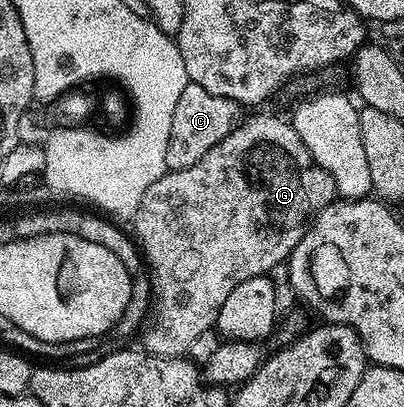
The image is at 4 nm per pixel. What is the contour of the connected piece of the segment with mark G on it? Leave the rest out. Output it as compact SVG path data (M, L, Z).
M261 113L258 117L248 117L246 116L237 124L215 147L211 147L211 151L207 151L207 155L203 155L203 159L199 159L199 163L191 163L191 167L182 169L169 169L159 180L151 183L151 187L147 187L147 191L143 195L143 203L137 208L136 217L132 218L131 225L134 229L132 232L135 234L135 240L147 266L147 272L153 281L151 316L143 329L143 334L145 333L144 352L153 353L157 357L185 357L191 343L195 343L195 339L199 339L199 335L210 332L216 326L219 307L223 307L227 295L231 295L231 291L235 291L235 287L239 287L239 283L243 283L243 279L272 274L274 272L272 269L280 261L281 264L288 262L299 239L305 234L307 222L314 210L333 204L338 196L335 179L331 179L331 175L327 175L327 171L323 171L323 167L315 164L307 147L303 147L303 139L299 139L299 135L286 118L284 121L283 118L272 117L269 113Z

